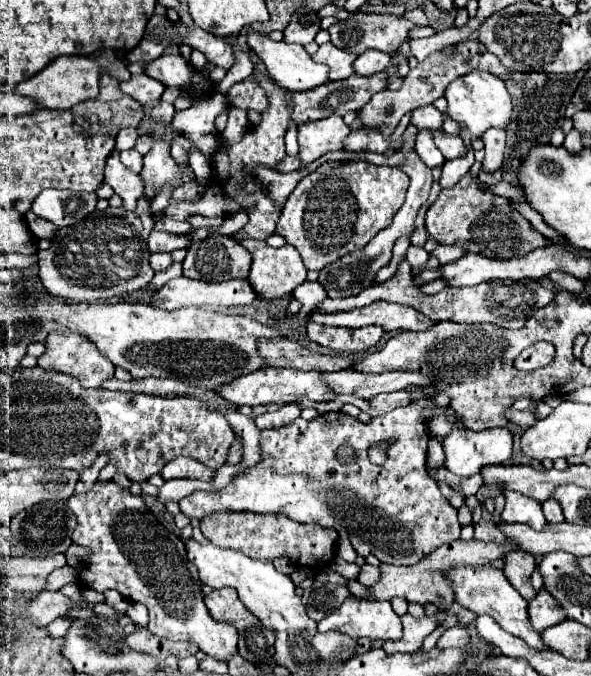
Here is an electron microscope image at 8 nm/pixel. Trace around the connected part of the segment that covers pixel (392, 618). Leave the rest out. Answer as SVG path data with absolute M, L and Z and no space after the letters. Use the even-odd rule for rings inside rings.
M348 597L336 611L318 623L318 631L338 631L352 639L400 639L402 623L390 601L366 601Z

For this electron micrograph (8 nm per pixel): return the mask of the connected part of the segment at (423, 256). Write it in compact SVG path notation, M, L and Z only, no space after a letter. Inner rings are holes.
M410 245L408 255L406 255L406 261L410 263L412 273L418 277L418 275L426 269L426 263L428 263L428 253L426 253L424 249L420 249L420 247L412 247L412 245Z

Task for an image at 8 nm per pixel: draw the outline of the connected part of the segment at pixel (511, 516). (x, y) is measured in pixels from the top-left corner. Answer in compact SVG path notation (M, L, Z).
M504 491L504 497L506 497L506 507L502 511L504 523L524 523L536 531L540 531L548 523L544 519L540 501L516 491Z

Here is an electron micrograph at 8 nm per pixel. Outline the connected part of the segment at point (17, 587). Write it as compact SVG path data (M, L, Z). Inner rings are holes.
M4 575L4 583L14 591L42 591L46 587L46 579L40 577L8 577Z

